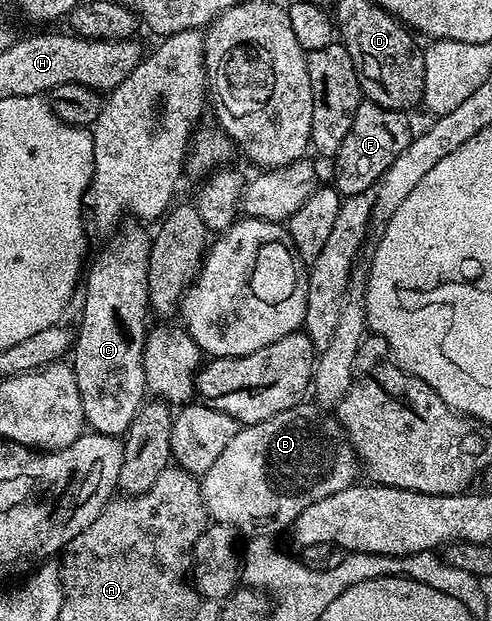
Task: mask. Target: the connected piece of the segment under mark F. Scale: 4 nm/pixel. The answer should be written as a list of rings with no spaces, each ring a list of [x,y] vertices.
[[[362,100],[361,106],[355,111],[355,119],[351,119],[351,131],[347,131],[347,139],[343,139],[332,162],[332,184],[342,198],[368,192],[391,167],[391,163],[415,136],[414,130],[409,130],[407,118],[404,112],[388,110],[376,102]]]

